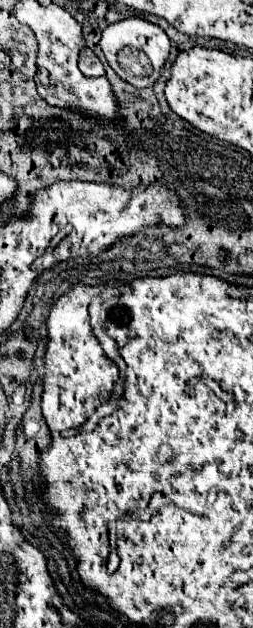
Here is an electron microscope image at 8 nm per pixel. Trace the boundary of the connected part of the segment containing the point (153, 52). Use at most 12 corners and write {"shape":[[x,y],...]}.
{"shape":[[141,17],[109,25],[101,49],[133,87],[157,81],[165,31]]}

